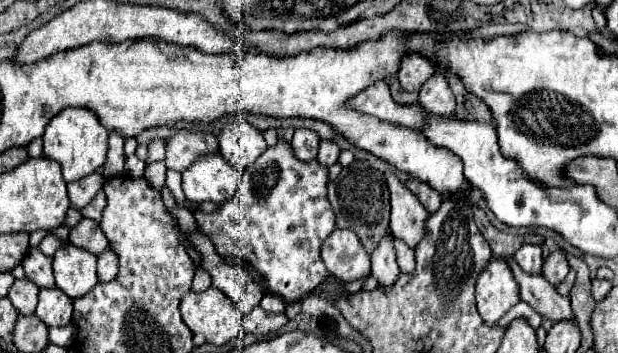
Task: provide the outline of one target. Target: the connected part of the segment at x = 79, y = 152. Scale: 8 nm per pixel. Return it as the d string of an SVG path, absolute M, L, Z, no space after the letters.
M65 109L57 113L51 123L45 129L43 135L43 147L45 147L45 157L61 163L63 169L63 179L67 183L79 181L85 175L91 175L97 171L107 157L107 137L109 129L97 119L97 115L89 109Z

